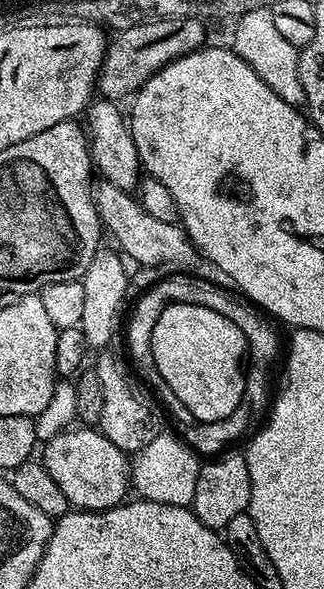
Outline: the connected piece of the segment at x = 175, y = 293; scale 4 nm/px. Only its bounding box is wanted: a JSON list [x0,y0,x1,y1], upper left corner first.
[125,270,283,386]

